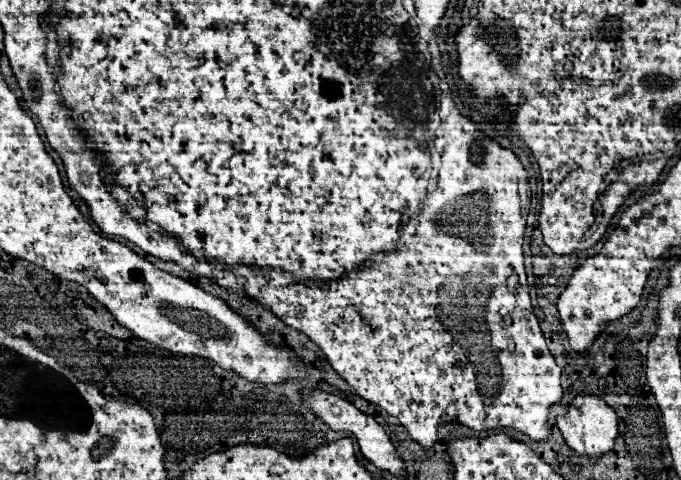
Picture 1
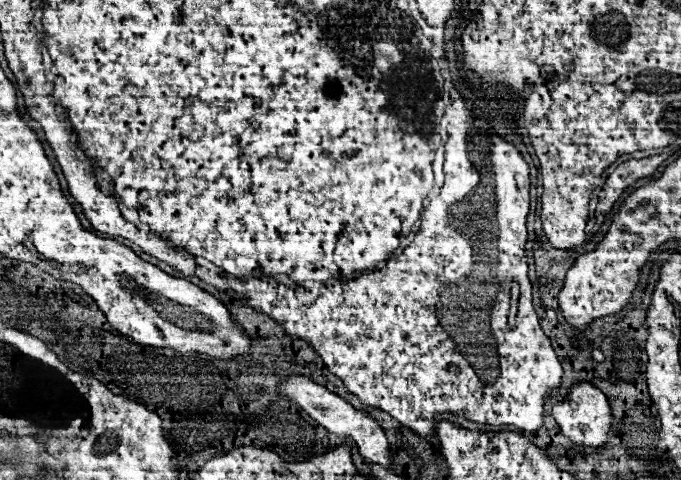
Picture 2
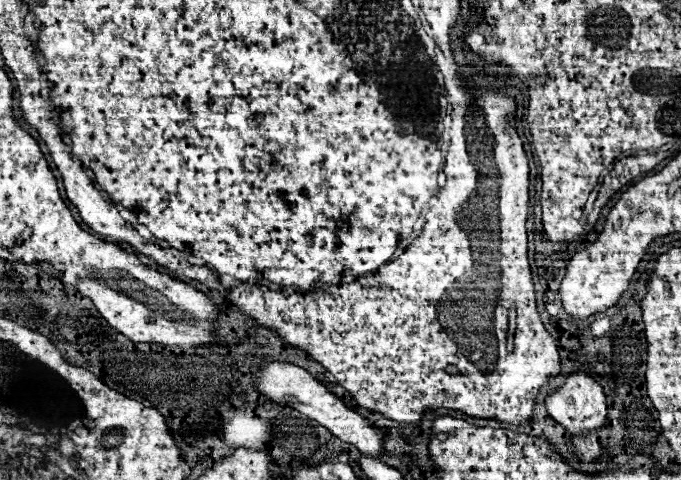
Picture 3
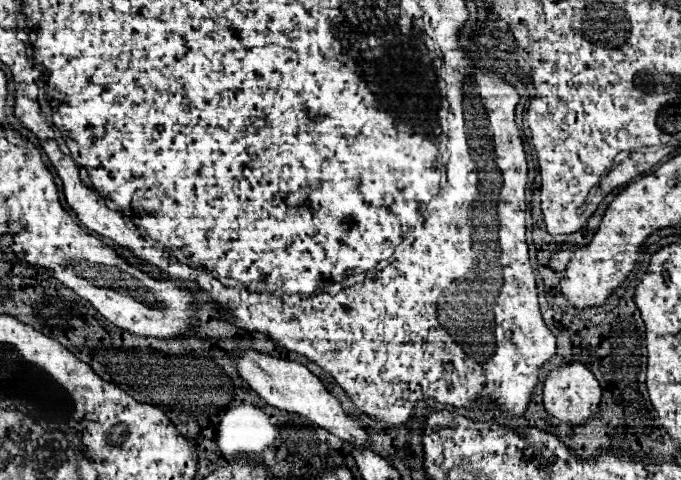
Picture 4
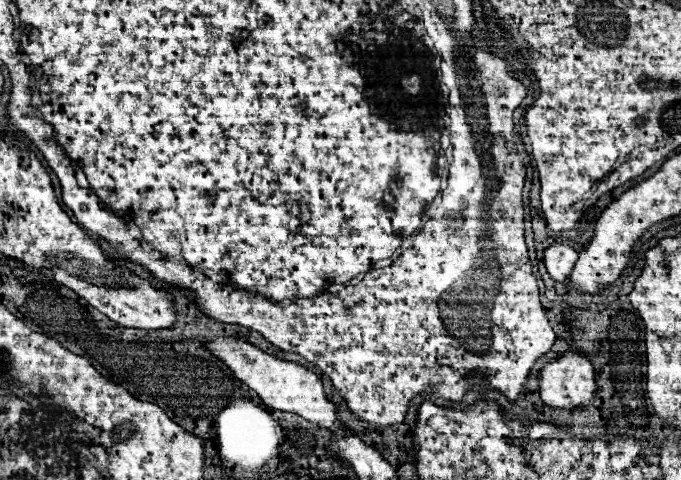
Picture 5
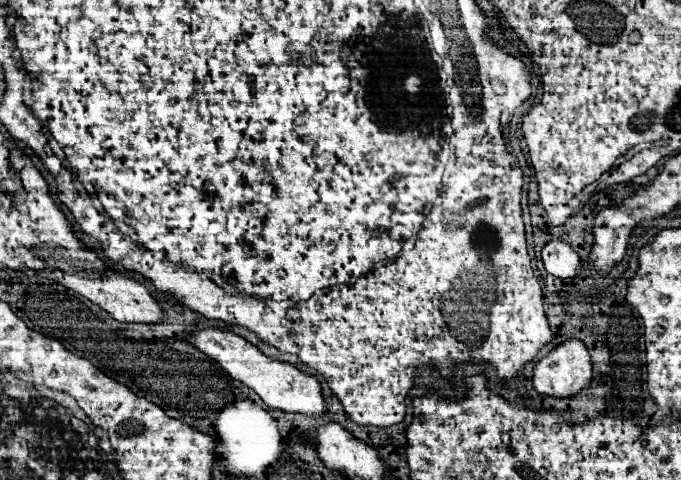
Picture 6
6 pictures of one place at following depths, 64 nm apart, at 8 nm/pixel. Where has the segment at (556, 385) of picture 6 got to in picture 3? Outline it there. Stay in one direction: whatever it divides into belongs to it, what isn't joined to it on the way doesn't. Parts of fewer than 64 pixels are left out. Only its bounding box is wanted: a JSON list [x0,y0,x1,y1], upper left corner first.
[546,372,606,434]

